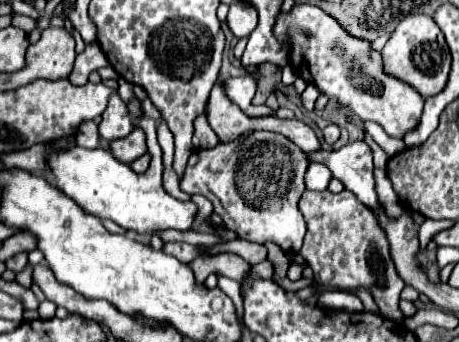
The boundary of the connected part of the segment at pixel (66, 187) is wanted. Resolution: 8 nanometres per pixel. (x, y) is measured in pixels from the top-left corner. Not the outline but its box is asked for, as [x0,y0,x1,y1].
[48,101,198,235]

